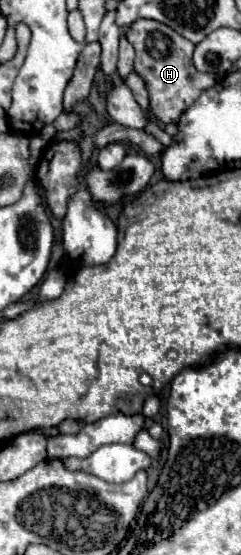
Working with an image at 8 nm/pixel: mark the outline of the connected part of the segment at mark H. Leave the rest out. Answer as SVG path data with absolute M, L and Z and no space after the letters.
M136 20L126 32L128 42L136 50L134 70L146 82L150 96L150 112L162 124L178 122L180 114L200 96L202 90L216 84L214 74L202 74L192 64L194 44L174 32L170 26L156 20Z

